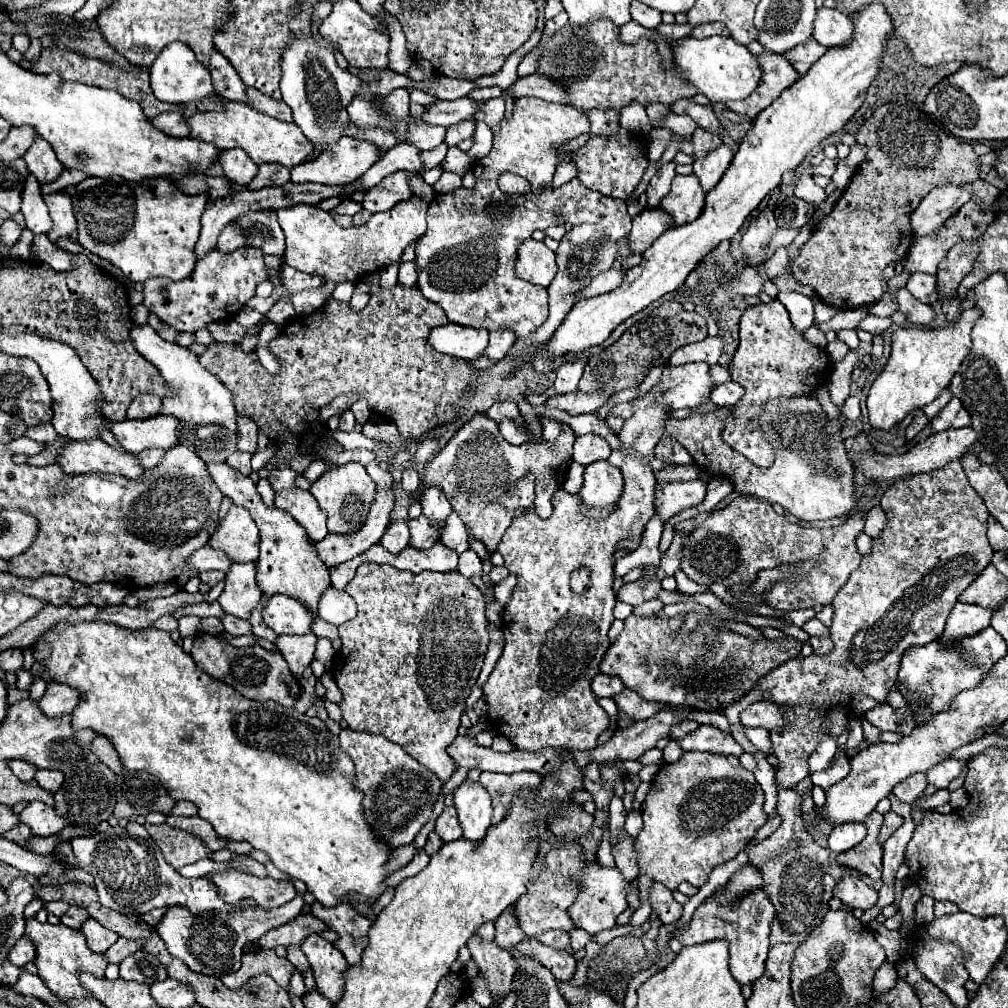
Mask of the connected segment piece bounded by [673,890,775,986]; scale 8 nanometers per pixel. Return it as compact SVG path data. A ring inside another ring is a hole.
M755 890L755 894L747 894L735 910L731 906L719 906L715 898L705 898L693 912L691 922L681 928L679 932L673 934L683 946L695 946L711 940L725 938L729 940L729 954L731 954L731 974L735 980L743 984L753 984L763 972L765 972L765 960L767 960L767 950L769 950L769 934L771 934L771 920L775 916L775 908L771 900L767 898L765 890Z

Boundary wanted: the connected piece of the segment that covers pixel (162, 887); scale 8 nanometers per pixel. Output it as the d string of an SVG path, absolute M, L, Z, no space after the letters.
M127 822L127 826L113 826L107 832L99 832L89 838L69 840L77 864L95 878L95 888L103 906L125 912L125 914L145 914L155 908L165 906L187 906L191 914L201 914L205 910L225 910L231 912L239 906L255 906L251 900L241 900L239 904L225 904L219 898L217 888L207 878L183 878L171 864L165 862L159 846L151 840L145 826Z

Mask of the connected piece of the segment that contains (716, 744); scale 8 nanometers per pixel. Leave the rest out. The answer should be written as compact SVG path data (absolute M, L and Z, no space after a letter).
M699 726L693 734L687 734L683 740L677 742L683 750L701 750L733 756L741 756L745 752L743 746L737 744L729 732L723 732L717 726Z

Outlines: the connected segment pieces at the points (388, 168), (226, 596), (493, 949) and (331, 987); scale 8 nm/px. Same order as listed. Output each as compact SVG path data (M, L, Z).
M399 142L395 148L387 150L381 160L371 166L371 170L361 178L361 186L363 190L371 190L373 186L377 186L377 182L397 170L409 170L409 172L417 172L421 166L421 152L415 146L409 146L407 142Z
M233 564L227 574L225 590L217 600L221 608L227 614L249 620L249 614L259 604L259 600L261 590L255 582L255 564Z
M471 936L467 948L471 950L471 958L477 962L481 974L487 980L493 1002L501 1002L509 994L511 980L517 970L511 952L499 948L493 940L483 942L479 936Z
M319 934L307 936L303 940L301 950L305 952L315 982L317 982L317 992L323 994L331 1004L339 1002L343 996L343 986L345 986L345 970L349 968L347 960L343 954L327 940L323 940Z

